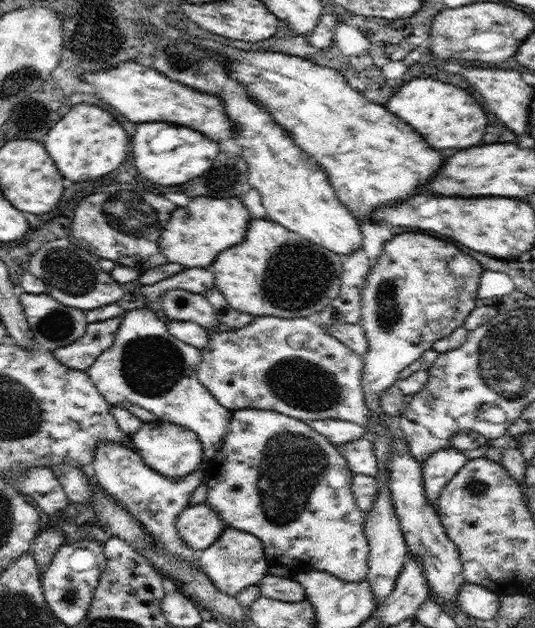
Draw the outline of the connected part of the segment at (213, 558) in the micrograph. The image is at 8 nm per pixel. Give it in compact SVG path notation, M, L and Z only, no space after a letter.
M226 527L209 548L197 555L197 563L215 587L231 596L241 593L245 587L258 584L267 574L271 563L266 558L260 539L253 534Z

